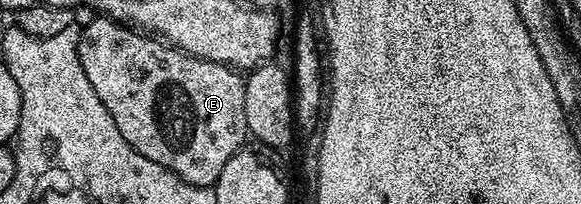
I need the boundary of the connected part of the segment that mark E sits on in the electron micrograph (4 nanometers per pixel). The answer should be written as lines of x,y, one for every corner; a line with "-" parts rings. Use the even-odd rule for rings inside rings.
93,17
85,28
80,28
77,52
83,73
87,73
87,81
91,81
91,89
95,89
99,101
107,105
107,113
111,113
121,136
143,153
143,157
163,165
185,183
213,187
219,173
223,173
223,165
246,146
245,79
237,76
240,74
234,68
196,59
148,33
104,17

